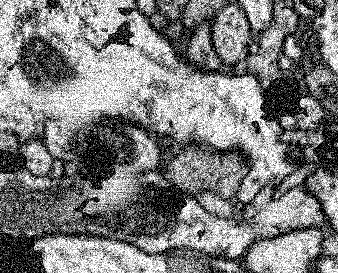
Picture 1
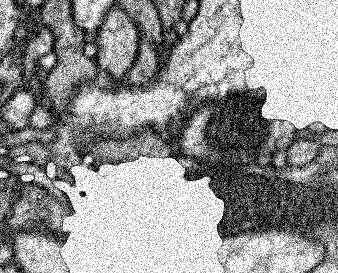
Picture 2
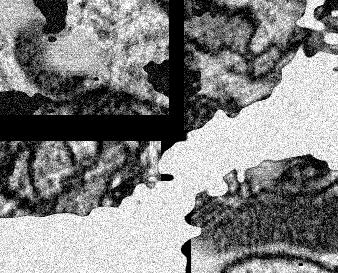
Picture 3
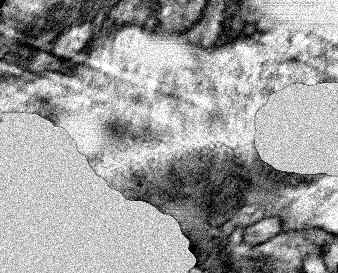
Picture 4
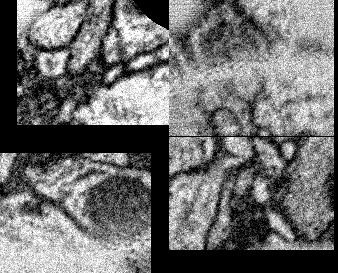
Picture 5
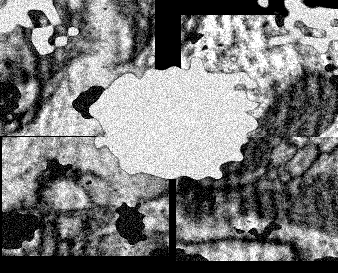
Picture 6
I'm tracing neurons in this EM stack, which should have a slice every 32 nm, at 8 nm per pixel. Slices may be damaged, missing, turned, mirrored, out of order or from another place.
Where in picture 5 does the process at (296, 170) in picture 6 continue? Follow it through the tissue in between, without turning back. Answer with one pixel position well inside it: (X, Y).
(225, 125)

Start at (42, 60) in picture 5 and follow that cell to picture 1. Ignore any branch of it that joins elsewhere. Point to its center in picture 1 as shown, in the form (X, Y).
(201, 52)

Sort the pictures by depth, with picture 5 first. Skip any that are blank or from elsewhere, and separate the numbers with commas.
5, 2, 1, 3, 4, 6

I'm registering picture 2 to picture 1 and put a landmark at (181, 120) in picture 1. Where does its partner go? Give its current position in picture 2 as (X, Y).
(161, 116)

